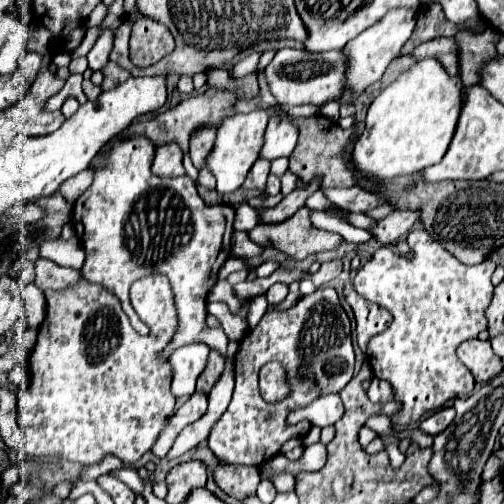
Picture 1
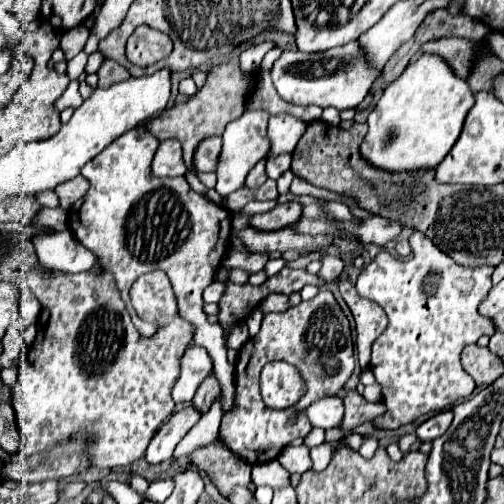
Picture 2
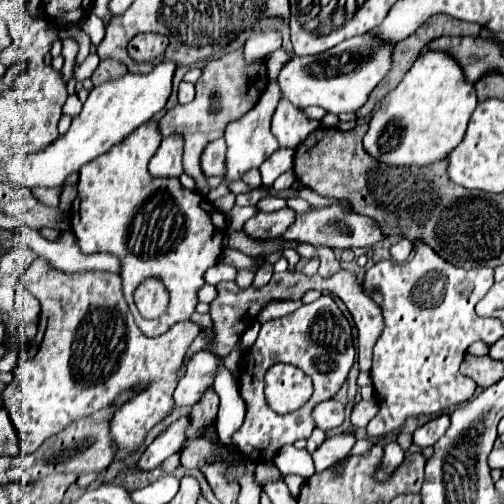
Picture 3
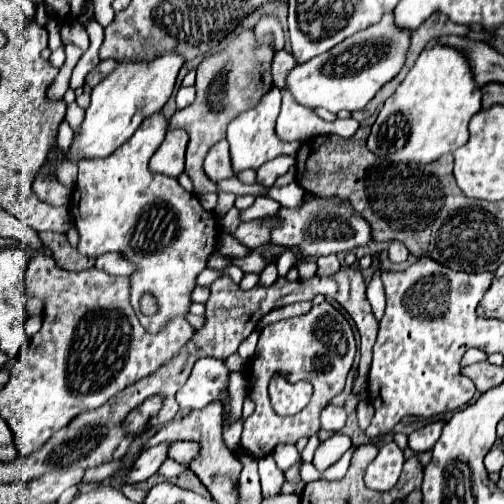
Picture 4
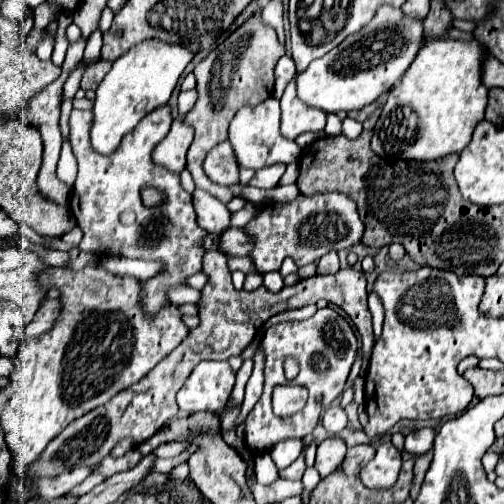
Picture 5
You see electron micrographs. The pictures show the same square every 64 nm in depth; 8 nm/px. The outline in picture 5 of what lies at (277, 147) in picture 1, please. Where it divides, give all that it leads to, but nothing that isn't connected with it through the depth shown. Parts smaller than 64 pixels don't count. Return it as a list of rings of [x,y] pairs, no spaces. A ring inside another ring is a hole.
[[[290,80],[280,102],[282,102],[282,136],[286,136],[288,140],[294,140],[296,136],[308,130],[316,132],[324,130],[326,112],[304,104],[296,96],[296,82]]]

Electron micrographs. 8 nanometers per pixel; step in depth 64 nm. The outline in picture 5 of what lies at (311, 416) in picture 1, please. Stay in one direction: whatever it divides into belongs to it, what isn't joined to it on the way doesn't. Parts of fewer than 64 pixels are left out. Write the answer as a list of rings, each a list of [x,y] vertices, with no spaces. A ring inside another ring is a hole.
[[[340,406],[328,408],[322,418],[322,424],[330,436],[336,436],[346,428],[346,412]]]

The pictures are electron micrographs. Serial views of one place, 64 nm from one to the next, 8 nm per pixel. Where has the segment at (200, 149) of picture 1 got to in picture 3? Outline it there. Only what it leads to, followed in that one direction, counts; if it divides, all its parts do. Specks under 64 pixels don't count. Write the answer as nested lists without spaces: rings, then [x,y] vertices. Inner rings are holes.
[[[224,138],[214,140],[204,150],[202,172],[206,176],[224,176],[226,174],[226,142],[224,142]]]

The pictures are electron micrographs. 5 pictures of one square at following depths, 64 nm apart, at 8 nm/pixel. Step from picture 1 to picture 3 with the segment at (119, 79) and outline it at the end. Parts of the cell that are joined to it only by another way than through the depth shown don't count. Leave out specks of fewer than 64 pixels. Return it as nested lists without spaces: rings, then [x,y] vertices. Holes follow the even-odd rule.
[[[103,59],[98,64],[98,68],[94,70],[94,74],[90,76],[90,80],[94,82],[94,86],[98,86],[104,80],[114,80],[114,76],[120,76],[124,70],[126,70],[126,66],[118,64],[118,60]]]

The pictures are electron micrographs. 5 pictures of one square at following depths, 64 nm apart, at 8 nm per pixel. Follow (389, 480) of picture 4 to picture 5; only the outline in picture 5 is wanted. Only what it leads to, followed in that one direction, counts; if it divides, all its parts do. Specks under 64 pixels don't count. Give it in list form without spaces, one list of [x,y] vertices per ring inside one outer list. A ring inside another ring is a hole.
[[[390,442],[380,444],[376,448],[376,456],[360,472],[362,484],[366,488],[390,488],[396,482],[400,464],[402,464],[400,452]]]

